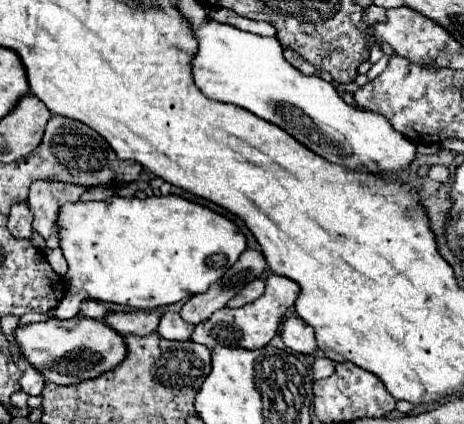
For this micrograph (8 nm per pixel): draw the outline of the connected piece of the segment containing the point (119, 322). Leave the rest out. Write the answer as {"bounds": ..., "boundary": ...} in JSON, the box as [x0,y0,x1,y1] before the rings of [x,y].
{"bounds":[104,310,160,336],"boundary":[[[132,310],[132,312],[108,312],[104,316],[104,324],[116,330],[118,334],[136,334],[148,336],[156,332],[160,322],[160,314],[154,310]]]}

